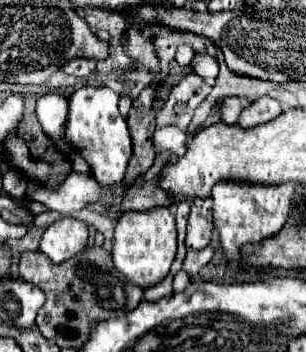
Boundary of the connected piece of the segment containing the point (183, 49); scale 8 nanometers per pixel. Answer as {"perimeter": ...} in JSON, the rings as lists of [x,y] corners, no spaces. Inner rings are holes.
{"perimeter":[[[180,44],[178,50],[176,50],[176,62],[178,62],[180,66],[188,66],[190,65],[192,58],[194,58],[192,46],[190,46],[190,44]]]}

